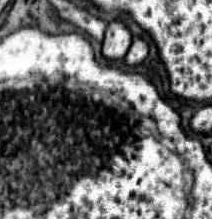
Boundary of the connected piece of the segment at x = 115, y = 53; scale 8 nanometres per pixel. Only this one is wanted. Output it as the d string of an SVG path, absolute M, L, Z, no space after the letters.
M114 20L106 28L106 42L102 42L102 54L108 58L124 58L132 44L132 32L120 20Z

